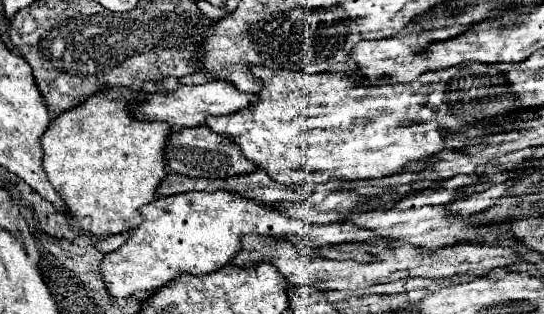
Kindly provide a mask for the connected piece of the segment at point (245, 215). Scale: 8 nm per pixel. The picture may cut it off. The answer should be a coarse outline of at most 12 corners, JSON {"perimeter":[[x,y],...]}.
{"perimeter":[[181,193],[99,263],[113,297],[225,267],[241,235],[387,247],[351,223],[307,225],[237,193]]}

